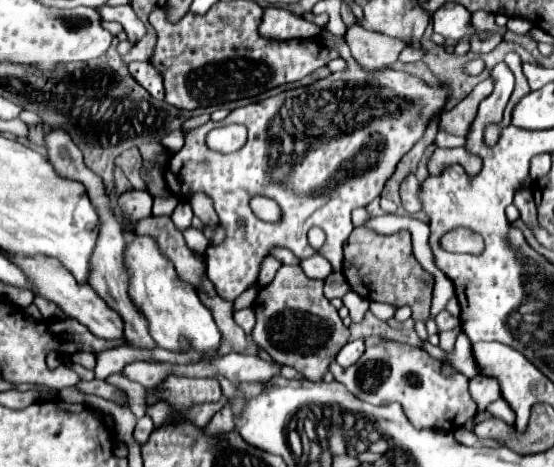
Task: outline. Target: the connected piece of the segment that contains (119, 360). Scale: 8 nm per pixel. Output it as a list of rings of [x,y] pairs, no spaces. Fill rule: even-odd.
[[[128,345],[106,349],[98,353],[98,365],[96,365],[96,379],[106,379],[110,373],[122,371],[124,365],[132,361],[148,361],[148,353],[134,353]]]

